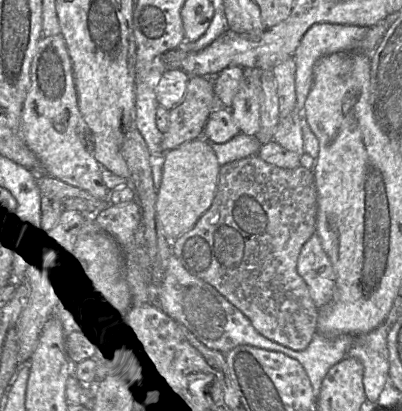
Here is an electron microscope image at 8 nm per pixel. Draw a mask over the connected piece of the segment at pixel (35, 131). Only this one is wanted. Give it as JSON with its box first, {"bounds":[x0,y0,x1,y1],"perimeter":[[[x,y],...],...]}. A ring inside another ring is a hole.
{"bounds":[21,37,109,201],"perimeter":[[[41,37],[30,67],[30,86],[21,114],[22,135],[47,175],[107,201],[109,192],[102,180],[102,168],[85,148],[85,132],[90,132],[77,103],[71,60],[63,37]]]}

